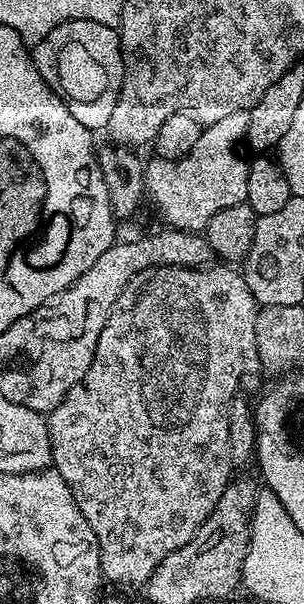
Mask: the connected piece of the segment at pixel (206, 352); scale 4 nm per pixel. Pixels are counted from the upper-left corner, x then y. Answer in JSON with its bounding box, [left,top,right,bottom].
[47,265,259,586]

